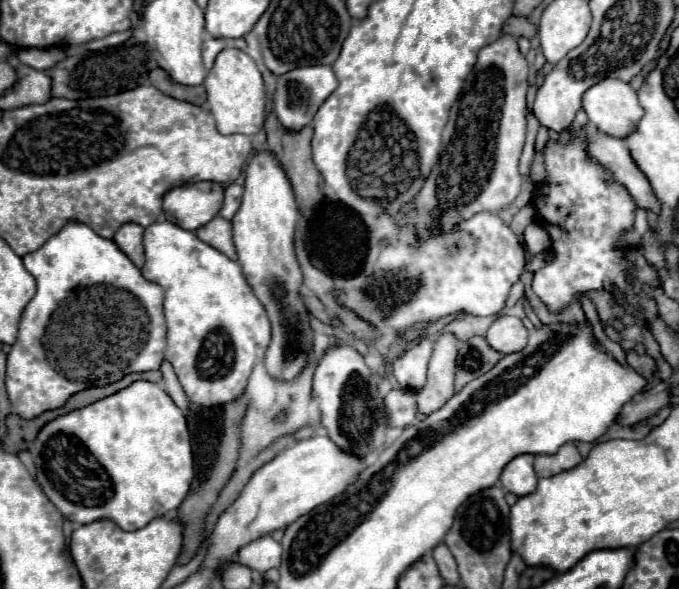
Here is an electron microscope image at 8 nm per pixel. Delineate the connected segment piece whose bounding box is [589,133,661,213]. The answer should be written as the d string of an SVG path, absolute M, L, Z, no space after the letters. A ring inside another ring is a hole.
M595 133L589 143L589 155L593 161L607 167L613 173L615 181L629 189L639 207L659 213L659 199L651 193L651 183L647 181L647 177L643 177L643 171L635 165L635 161L631 161L631 153L625 147L623 139Z

